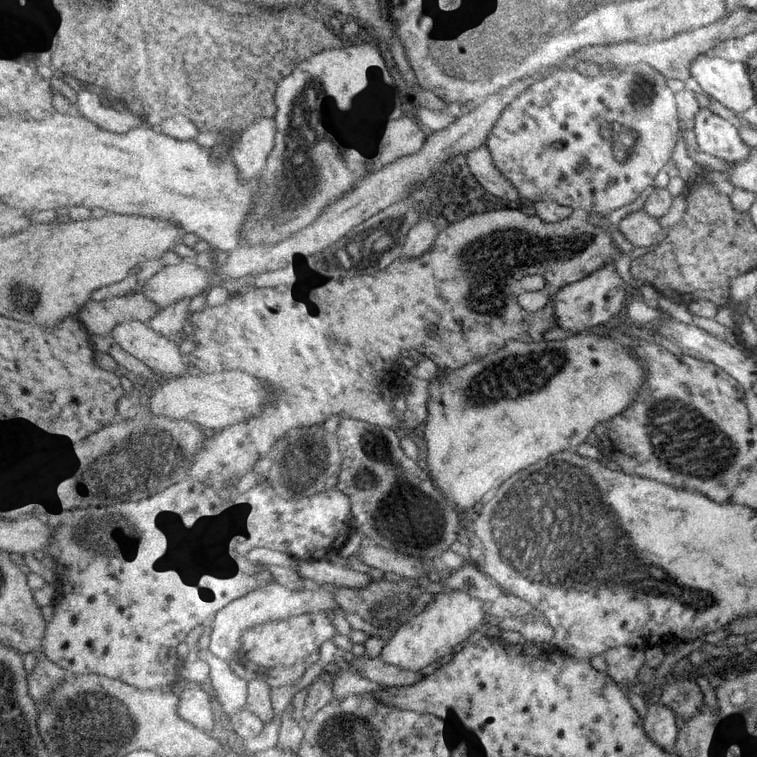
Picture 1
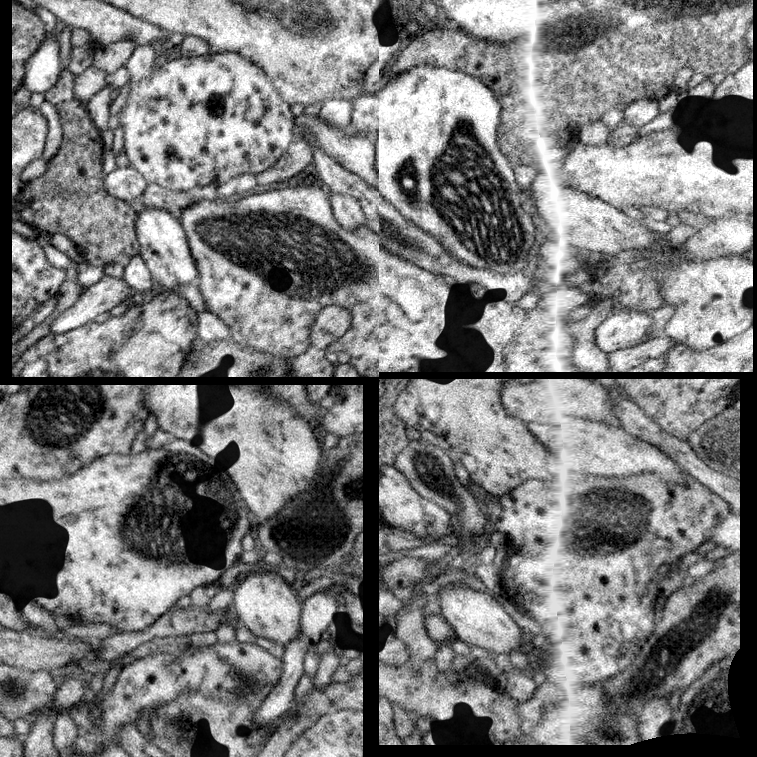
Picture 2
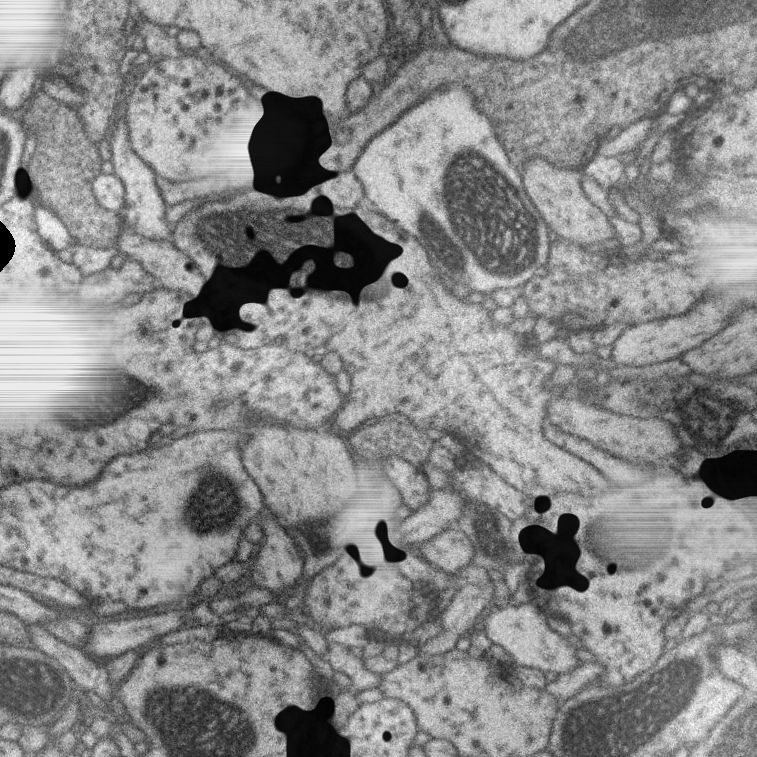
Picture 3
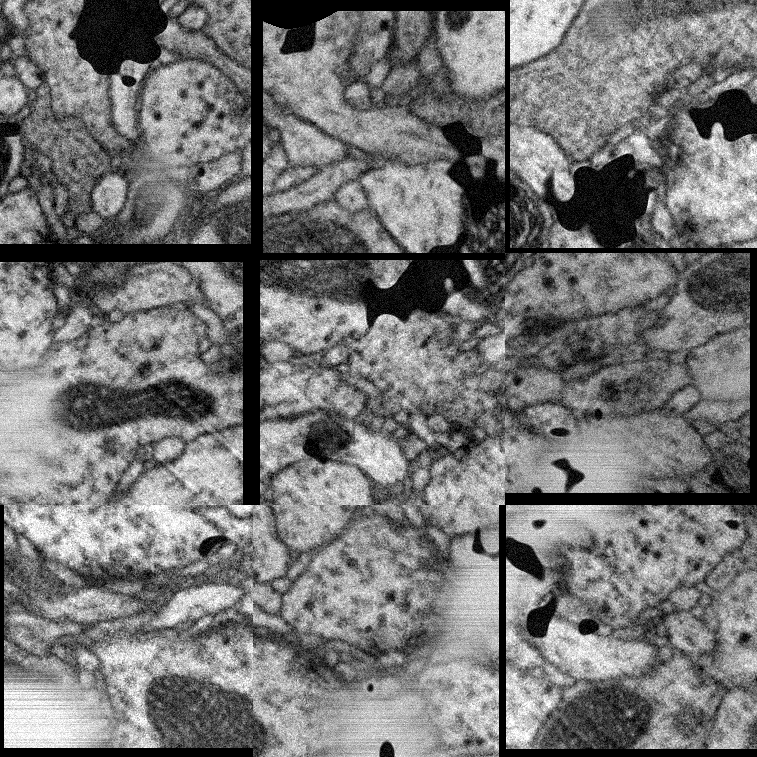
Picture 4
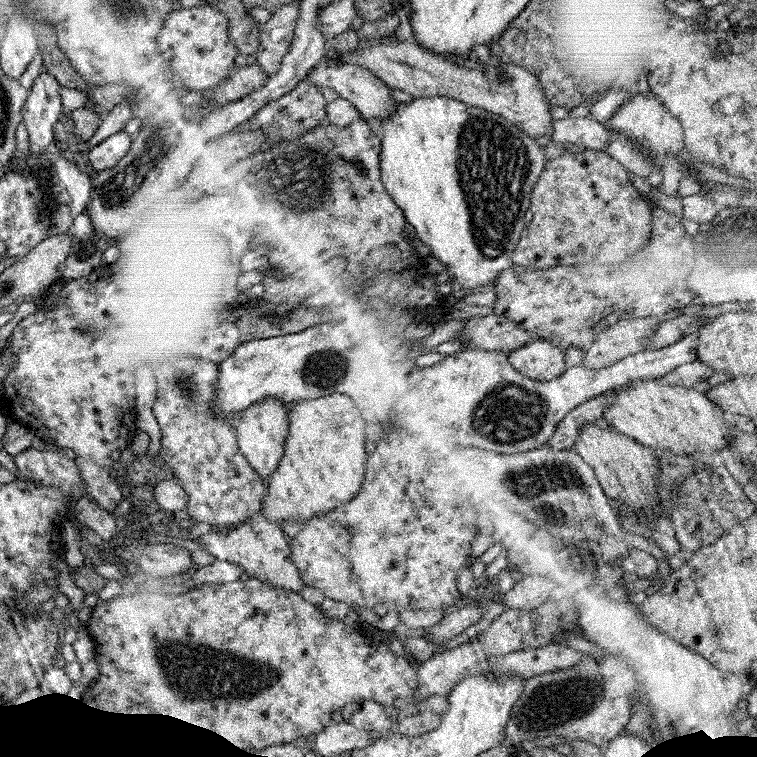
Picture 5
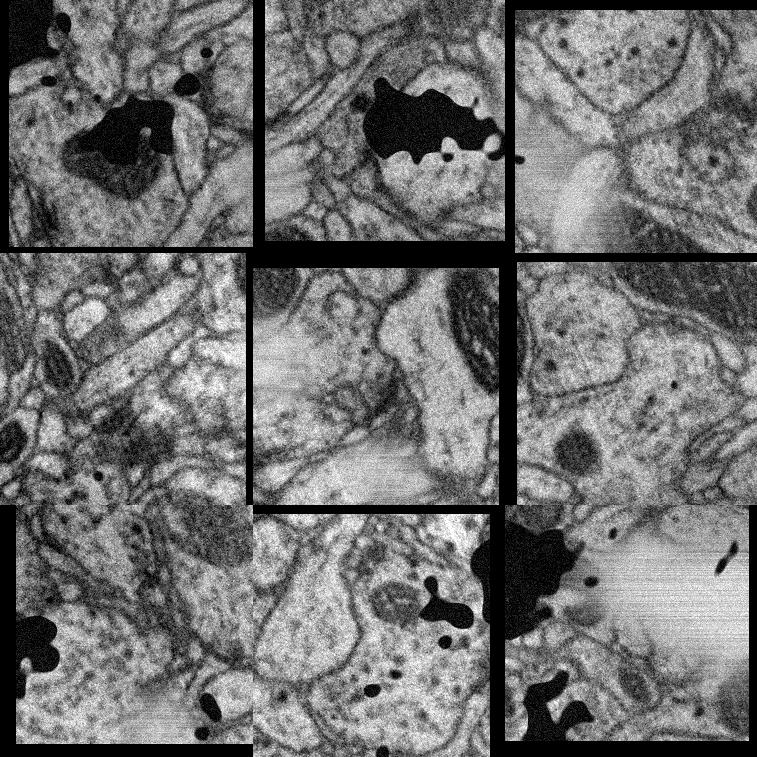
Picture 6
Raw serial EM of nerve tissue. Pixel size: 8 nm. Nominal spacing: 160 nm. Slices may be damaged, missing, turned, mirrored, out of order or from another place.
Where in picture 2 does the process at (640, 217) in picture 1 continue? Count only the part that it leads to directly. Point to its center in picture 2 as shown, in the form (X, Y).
(154, 196)

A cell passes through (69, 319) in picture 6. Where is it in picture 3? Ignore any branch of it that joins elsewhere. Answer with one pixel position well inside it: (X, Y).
(108, 190)

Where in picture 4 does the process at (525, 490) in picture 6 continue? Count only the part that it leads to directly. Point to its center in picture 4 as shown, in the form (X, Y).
(550, 420)

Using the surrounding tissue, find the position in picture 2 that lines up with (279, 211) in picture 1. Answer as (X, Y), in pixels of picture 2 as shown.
(478, 209)

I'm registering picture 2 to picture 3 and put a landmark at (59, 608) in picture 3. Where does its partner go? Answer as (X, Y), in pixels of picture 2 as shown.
(43, 621)

